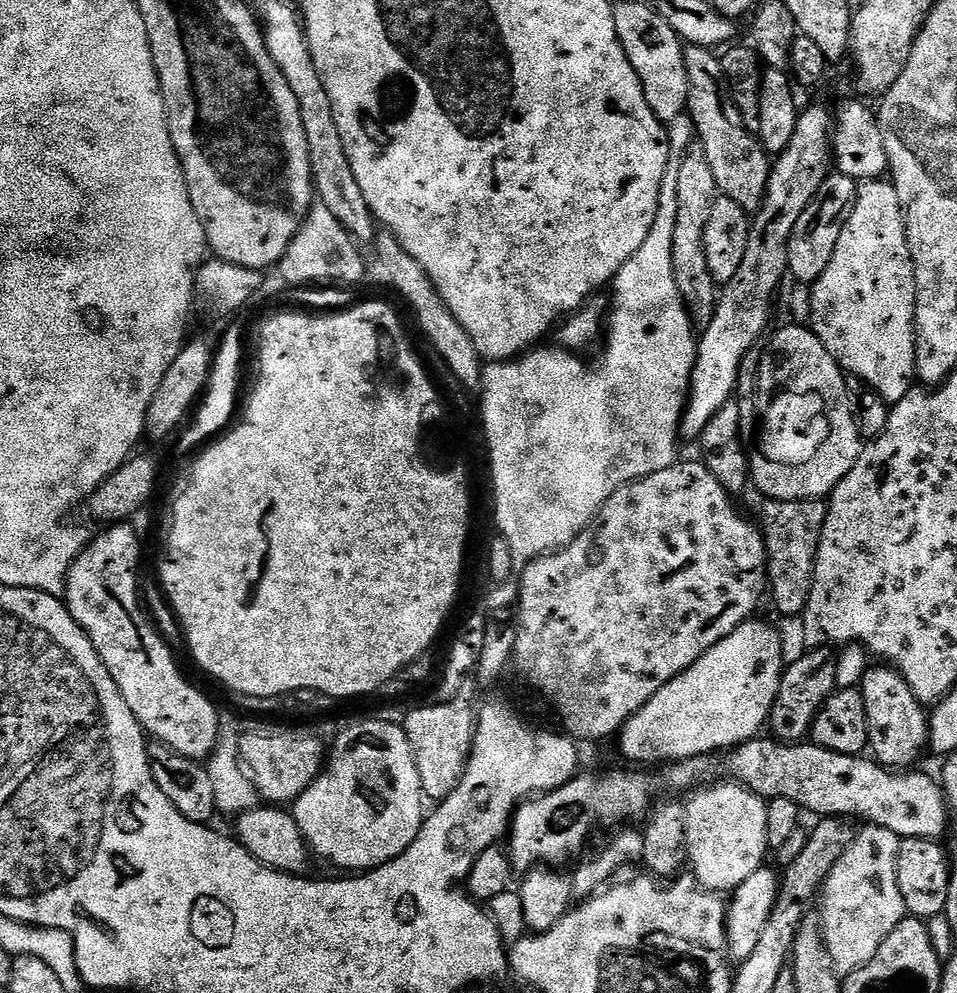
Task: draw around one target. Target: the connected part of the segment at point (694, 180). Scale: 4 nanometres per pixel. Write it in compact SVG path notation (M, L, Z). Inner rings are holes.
M692 146L692 149L687 149L684 152L684 161L682 166L678 166L676 173L678 174L678 214L674 218L674 246L670 246L670 258L674 266L674 283L678 286L678 294L692 318L693 325L702 330L706 326L710 326L710 318L714 318L714 310L718 299L718 285L710 274L704 250L704 231L710 222L710 214L716 205L718 193L714 182L714 174L710 171L710 164L706 162L704 151L699 146Z

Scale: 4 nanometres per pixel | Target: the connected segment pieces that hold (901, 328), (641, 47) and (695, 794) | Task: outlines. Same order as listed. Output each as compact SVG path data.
M864 182L830 266L811 285L813 334L849 377L861 380L889 405L897 404L916 379L916 275L908 249L904 211L890 182Z
M638 2L617 3L612 13L620 45L622 50L626 50L630 66L634 66L634 74L638 74L642 82L642 90L646 94L650 110L665 122L683 117L688 106L688 79L684 61L685 45L676 31L666 26L666 22L658 18L658 14L654 14L649 8L643 8Z
M712 782L701 786L691 793L692 796L684 804L684 821L686 822L686 842L688 843L687 863L690 865L691 875L696 881L717 894L731 894L736 891L754 870L765 867L764 860L770 855L768 835L766 834L766 814L768 805L763 796L754 794L739 782Z

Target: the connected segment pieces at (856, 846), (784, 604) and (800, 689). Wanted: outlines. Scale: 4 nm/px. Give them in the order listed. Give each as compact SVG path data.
M876 824L864 826L848 843L848 849L838 858L824 881L818 911L820 931L828 947L828 957L840 974L857 972L874 954L878 946L906 918L902 890L898 890L898 850L901 837Z
M769 500L763 501L760 508L758 527L764 534L764 546L768 555L767 587L772 592L772 604L784 616L803 617L806 602L810 600L810 586L814 578L814 562L818 554L818 542L822 526L826 522L828 506L824 500Z
M831 647L813 648L804 650L793 664L791 661L785 667L778 686L778 698L774 698L774 706L766 725L767 731L775 739L781 742L800 742L811 733L818 710L828 695L837 689L836 658L837 653Z

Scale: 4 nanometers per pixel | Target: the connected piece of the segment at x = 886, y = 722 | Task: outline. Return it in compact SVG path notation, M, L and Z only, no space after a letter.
M891 666L879 667L869 667L858 685L866 706L868 748L876 763L883 768L908 770L915 765L912 763L923 754L924 748L926 752L929 747L929 713L914 694L914 690L910 690L906 678L902 678L900 672Z

